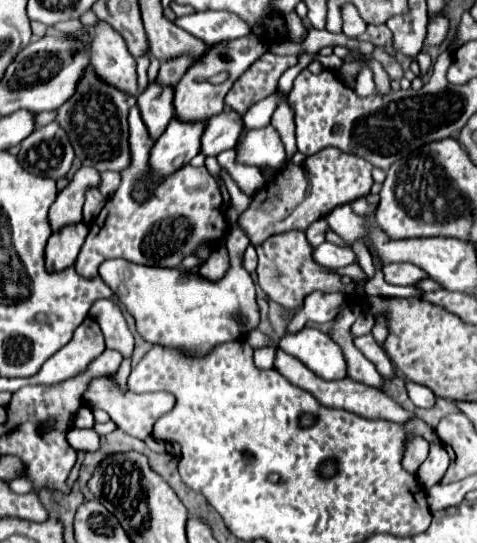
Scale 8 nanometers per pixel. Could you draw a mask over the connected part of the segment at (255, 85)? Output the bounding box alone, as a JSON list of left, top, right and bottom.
[225,52,297,114]

